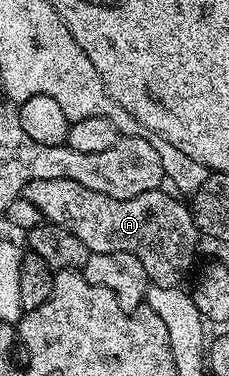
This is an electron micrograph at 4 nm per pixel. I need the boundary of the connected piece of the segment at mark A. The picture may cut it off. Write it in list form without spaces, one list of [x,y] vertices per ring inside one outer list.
[[[42,178],[38,182],[27,184],[22,194],[26,202],[32,202],[34,206],[38,206],[41,217],[47,223],[57,224],[70,230],[74,238],[82,238],[89,252],[134,254],[134,258],[142,262],[149,284],[178,288],[185,283],[183,280],[187,278],[188,271],[196,260],[196,243],[201,243],[202,237],[196,228],[191,207],[185,201],[183,204],[182,201],[175,200],[170,193],[164,191],[157,190],[138,194],[138,198],[119,200],[110,198],[110,194],[98,194],[98,190],[86,190],[86,186],[78,186],[78,182],[70,182],[66,178]]]

